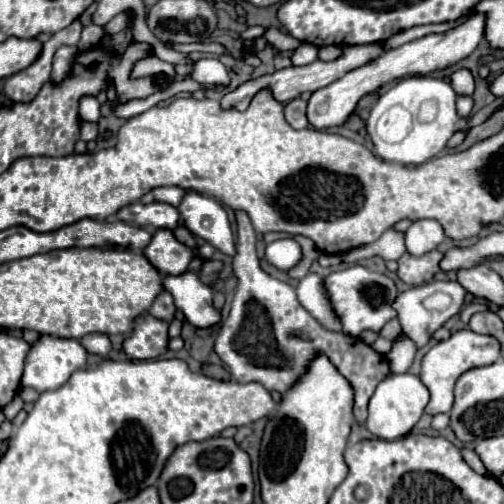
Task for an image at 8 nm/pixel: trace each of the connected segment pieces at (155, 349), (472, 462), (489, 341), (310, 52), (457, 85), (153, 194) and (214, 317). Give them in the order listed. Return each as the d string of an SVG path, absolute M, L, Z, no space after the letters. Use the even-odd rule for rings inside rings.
M140 315L134 321L132 331L122 341L122 353L126 359L148 361L164 355L168 351L168 321L156 319L152 315Z
M462 449L462 457L464 457L464 461L466 461L476 473L480 473L480 475L486 475L486 473L488 473L486 467L484 467L484 463L480 461L480 457L478 457L472 449Z
M470 329L456 331L450 339L438 341L424 357L422 357L422 367L420 367L420 381L428 387L430 391L430 403L426 405L428 415L438 415L438 413L450 413L452 403L454 403L454 383L456 379L466 373L468 369L480 367L480 365L492 365L500 357L500 343L490 337L490 335L480 335Z
M302 43L298 49L294 49L292 53L292 63L294 65L308 65L312 61L318 59L318 47L314 45L308 45L308 43Z
M456 69L450 75L450 85L454 87L456 95L472 95L474 93L474 77L468 69Z
M156 187L150 193L146 193L140 201L142 203L162 201L162 203L168 203L168 205L178 207L180 201L182 201L182 197L184 197L184 189L180 189L180 187Z
M192 271L182 275L166 275L164 289L174 297L176 307L186 315L186 319L200 329L214 327L220 323L222 315L212 305L212 289L200 281Z

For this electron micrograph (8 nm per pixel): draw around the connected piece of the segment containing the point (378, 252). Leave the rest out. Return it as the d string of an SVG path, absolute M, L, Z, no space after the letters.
M394 227L386 229L386 233L382 233L382 237L370 245L360 245L358 249L350 249L342 255L344 263L356 263L360 259L368 259L368 257L382 257L382 259L400 259L400 255L406 251L404 245L404 233L396 231Z

